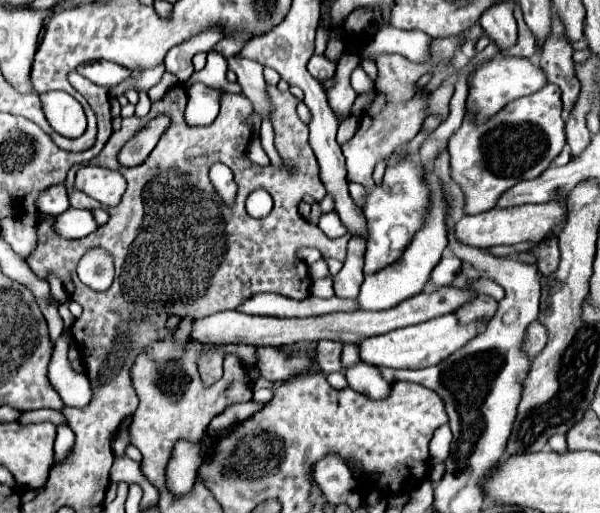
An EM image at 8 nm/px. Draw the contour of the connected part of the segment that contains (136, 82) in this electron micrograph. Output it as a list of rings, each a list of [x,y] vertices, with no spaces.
[[[160,64],[153,69],[142,71],[140,76],[129,77],[127,80],[124,80],[119,85],[112,87],[110,92],[114,92],[116,96],[124,95],[126,90],[134,88],[135,90],[149,90],[152,86],[156,85],[162,78],[165,72],[164,64]]]

